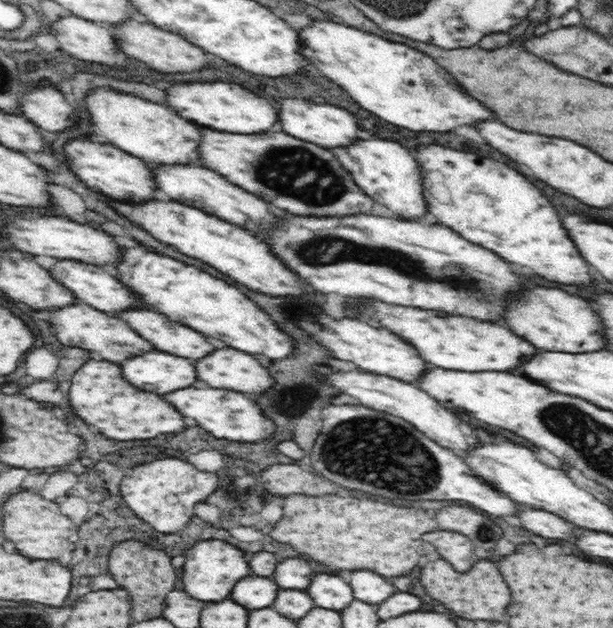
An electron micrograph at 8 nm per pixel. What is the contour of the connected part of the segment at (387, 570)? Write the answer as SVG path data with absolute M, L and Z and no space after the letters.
M290 495L284 499L284 515L270 535L292 545L296 551L330 569L370 569L384 577L400 577L420 561L422 533L438 531L438 523L424 509L394 507L382 501L356 497L306 497Z

